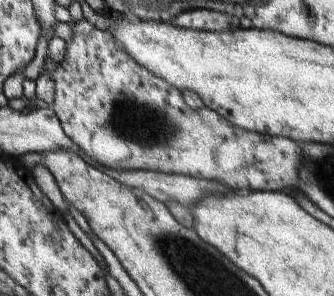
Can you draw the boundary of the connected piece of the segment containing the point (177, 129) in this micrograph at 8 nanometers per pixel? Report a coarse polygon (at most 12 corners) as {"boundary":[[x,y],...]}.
{"boundary":[[73,23],[54,73],[99,166],[290,192],[301,143],[245,131]]}

